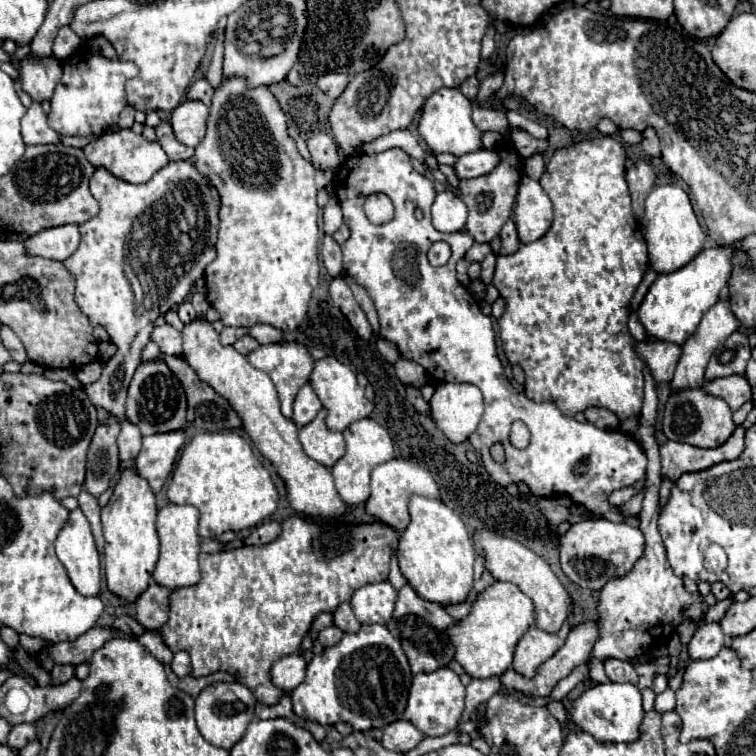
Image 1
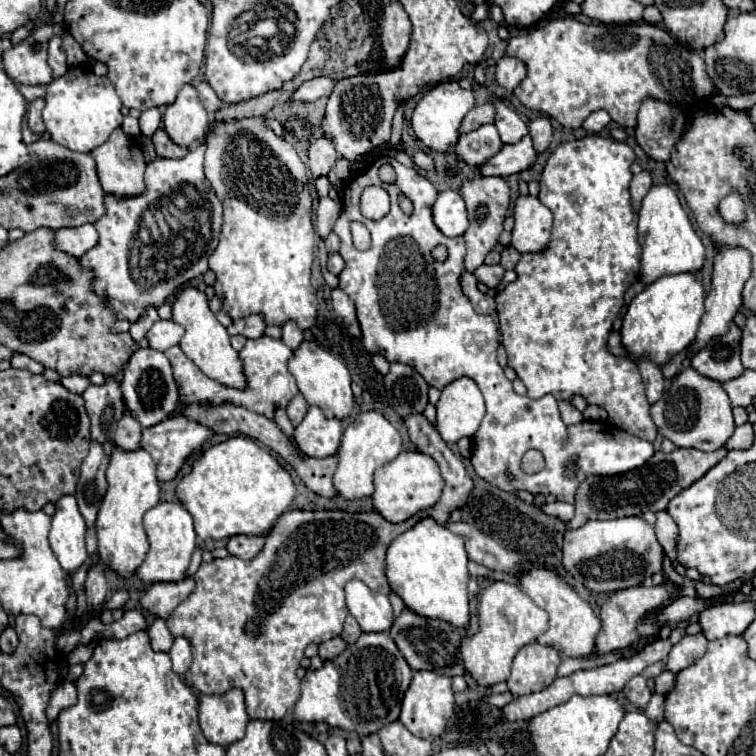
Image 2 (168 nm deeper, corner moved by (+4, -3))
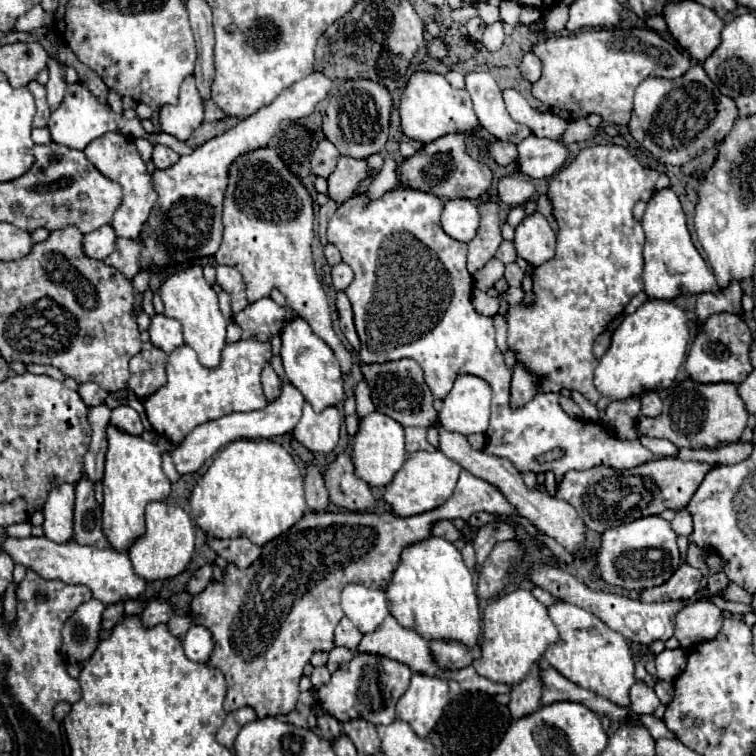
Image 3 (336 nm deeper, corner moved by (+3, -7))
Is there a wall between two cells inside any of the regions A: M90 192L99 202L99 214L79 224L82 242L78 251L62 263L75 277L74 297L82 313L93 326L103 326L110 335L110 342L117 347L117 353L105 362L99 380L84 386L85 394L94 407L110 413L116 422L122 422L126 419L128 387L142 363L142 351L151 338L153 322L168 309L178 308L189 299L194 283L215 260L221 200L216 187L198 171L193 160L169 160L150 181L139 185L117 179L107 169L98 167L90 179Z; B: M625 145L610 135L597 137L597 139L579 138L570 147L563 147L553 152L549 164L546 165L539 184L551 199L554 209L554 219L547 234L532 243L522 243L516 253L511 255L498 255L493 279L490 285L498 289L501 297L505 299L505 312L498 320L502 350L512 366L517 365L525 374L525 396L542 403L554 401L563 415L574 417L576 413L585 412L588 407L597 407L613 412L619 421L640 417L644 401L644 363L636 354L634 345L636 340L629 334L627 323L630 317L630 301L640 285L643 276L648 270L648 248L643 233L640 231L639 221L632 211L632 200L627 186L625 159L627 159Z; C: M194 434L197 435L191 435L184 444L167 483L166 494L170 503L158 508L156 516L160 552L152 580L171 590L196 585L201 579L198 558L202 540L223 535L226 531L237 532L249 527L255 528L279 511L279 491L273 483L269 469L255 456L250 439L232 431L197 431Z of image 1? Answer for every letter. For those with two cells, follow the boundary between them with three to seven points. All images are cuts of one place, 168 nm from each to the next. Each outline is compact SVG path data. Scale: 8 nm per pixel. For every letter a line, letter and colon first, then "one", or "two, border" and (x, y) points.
A: one
B: one
C: two, border (170, 503), (191, 504), (198, 511), (197, 533), (202, 539)

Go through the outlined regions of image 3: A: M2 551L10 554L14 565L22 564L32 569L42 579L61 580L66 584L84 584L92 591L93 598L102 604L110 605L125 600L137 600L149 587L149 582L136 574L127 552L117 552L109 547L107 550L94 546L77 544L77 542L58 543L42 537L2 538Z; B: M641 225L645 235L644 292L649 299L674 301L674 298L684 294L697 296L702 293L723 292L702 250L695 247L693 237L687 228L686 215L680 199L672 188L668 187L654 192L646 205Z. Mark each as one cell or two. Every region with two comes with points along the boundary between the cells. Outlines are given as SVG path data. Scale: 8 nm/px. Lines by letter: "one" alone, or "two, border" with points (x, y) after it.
A: one
B: one

